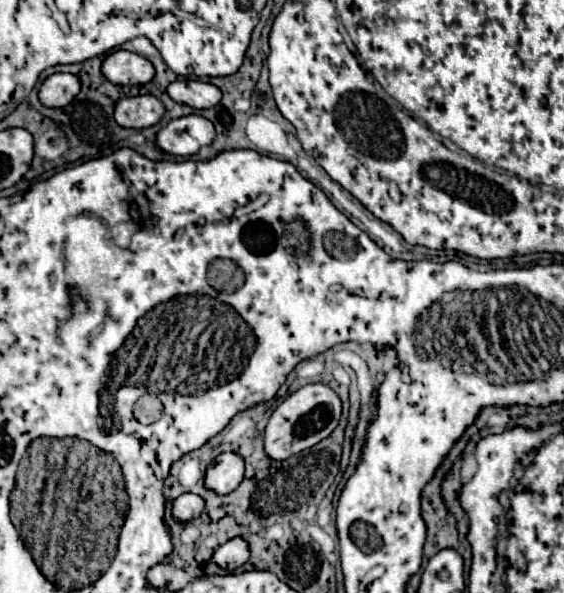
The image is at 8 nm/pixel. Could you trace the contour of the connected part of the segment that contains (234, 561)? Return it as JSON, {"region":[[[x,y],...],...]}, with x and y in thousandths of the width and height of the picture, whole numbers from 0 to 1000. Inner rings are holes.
{"region":[[[413,907],[413,911],[399,914],[399,917],[388,921],[388,924],[381,927],[381,934],[378,934],[378,948],[381,948],[388,958],[402,961],[402,965],[431,954],[438,944],[441,944],[441,924],[438,924],[438,914],[434,914],[431,907]]]}

